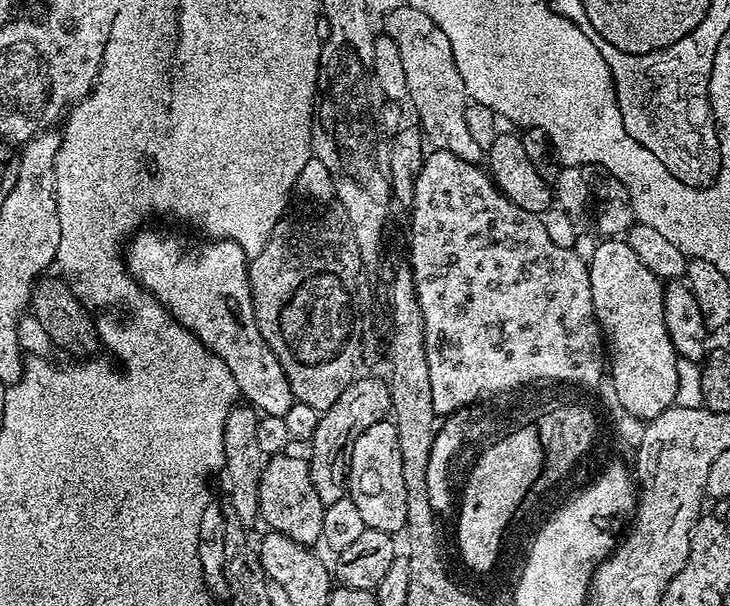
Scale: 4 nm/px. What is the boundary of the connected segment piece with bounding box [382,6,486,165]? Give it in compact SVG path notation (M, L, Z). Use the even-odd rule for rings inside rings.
M411 6L394 9L385 18L382 32L398 46L402 66L406 69L407 103L412 104L420 119L418 127L425 141L433 149L449 152L470 164L479 165L485 159L486 152L466 130L466 110L470 97L462 82L462 74L458 74L446 34L442 34L442 30L438 30L438 26L434 26L434 22L422 14L422 10Z

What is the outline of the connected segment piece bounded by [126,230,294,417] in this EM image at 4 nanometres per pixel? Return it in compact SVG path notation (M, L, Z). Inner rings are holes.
M137 231L126 244L126 267L133 280L159 300L179 327L194 333L209 352L216 353L222 362L226 362L226 370L234 374L239 395L256 412L265 416L284 417L294 402L294 395L286 378L286 370L282 370L274 350L266 346L266 338L262 338L262 330L258 330L258 322L254 318L248 255L232 240L208 238L203 241L205 244L184 248L184 240L180 236L163 236L160 232L148 231Z

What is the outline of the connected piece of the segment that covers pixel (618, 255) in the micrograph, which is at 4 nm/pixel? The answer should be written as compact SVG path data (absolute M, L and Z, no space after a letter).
M604 238L600 242L587 263L592 268L594 314L611 349L610 387L630 415L647 422L673 407L678 388L678 355L663 318L663 285L642 266L627 239Z

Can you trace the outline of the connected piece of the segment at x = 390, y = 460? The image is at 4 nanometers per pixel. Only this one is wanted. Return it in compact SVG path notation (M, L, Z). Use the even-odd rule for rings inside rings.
M391 419L374 422L358 434L350 458L347 499L358 506L365 528L399 533L406 522L406 482L402 478L402 453L398 447L398 430Z

